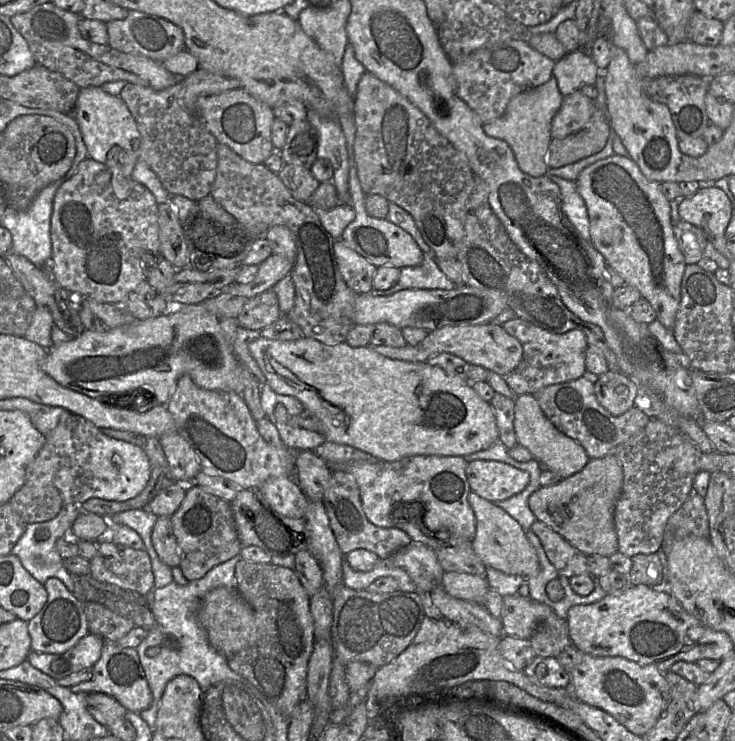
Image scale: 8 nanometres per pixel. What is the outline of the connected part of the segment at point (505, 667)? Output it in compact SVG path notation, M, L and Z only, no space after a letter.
M425 616L412 643L390 663L378 668L366 685L368 718L374 701L409 692L427 692L439 687L453 688L477 680L505 681L539 700L570 709L573 697L571 687L549 688L530 679L501 656L499 642L499 637L476 627L464 627Z

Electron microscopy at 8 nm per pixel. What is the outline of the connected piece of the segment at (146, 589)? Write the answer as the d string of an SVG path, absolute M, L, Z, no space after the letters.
M109 538L97 543L97 555L90 562L90 577L114 584L122 589L132 590L140 595L147 596L154 589L154 575L151 568L151 559L145 550L136 550L130 547L121 547Z

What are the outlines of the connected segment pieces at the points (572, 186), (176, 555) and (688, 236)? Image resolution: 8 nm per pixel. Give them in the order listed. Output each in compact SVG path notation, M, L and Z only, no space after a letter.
M550 176L561 192L563 210L579 234L590 241L589 217L586 204L579 194L576 182L561 177Z
M158 517L152 530L152 544L160 560L173 568L180 564L180 550L173 533L171 517Z
M682 219L673 222L673 231L686 265L697 264L703 257L703 251L708 242L703 232Z

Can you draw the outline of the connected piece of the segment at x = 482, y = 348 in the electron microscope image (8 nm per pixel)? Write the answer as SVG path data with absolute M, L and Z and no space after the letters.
M489 323L474 326L444 326L429 332L419 344L404 347L377 346L375 351L387 358L407 362L426 362L431 356L440 353L454 354L471 365L481 366L502 377L511 373L523 356L522 344L508 334L502 325Z

